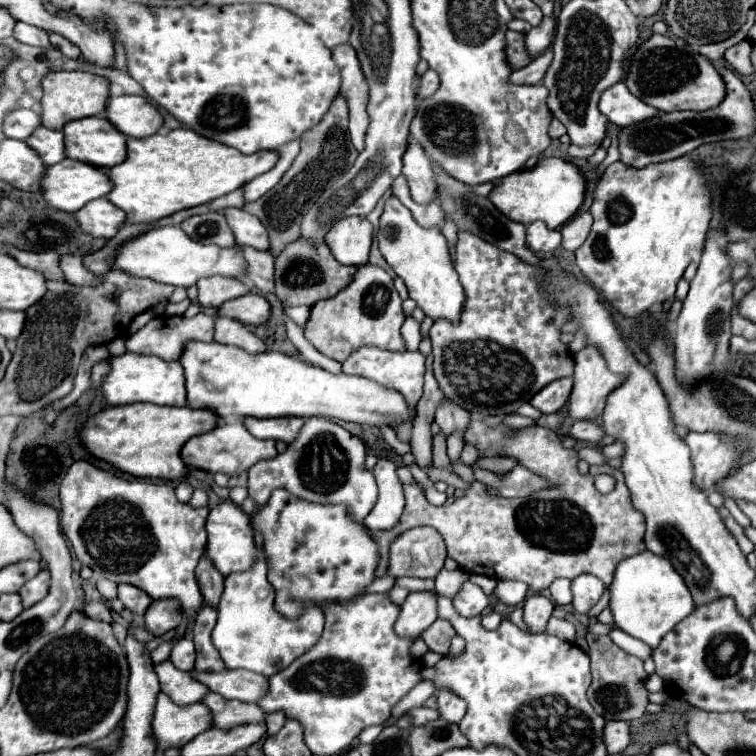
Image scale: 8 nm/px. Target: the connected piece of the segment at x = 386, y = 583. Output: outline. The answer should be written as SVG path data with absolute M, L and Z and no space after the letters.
M383 575L383 577L379 577L379 579L375 579L373 581L373 585L369 587L369 593L381 593L381 591L391 591L391 587L395 585L395 577L393 575Z

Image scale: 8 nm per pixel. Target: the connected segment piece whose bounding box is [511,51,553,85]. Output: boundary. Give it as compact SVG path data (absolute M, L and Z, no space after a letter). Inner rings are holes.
M545 51L543 55L539 55L537 59L533 59L527 67L523 69L517 69L511 73L511 81L513 83L525 83L525 85L537 85L543 81L549 65L551 65L551 59L553 59L553 53L551 51Z

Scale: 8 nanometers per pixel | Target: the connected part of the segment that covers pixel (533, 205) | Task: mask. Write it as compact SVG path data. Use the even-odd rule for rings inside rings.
M541 159L533 169L521 169L509 177L493 181L493 189L487 195L489 201L509 219L529 225L533 221L543 221L549 229L559 229L567 223L583 203L585 179L579 169L563 159Z

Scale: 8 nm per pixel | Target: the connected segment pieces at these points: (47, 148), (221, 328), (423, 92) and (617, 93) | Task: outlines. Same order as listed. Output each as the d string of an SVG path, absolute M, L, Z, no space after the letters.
M37 127L37 131L25 139L25 143L37 151L41 161L45 165L53 165L57 161L63 161L63 133L61 131L51 131L47 127Z
M227 317L215 319L215 341L221 345L233 345L241 347L247 353L263 353L265 343L255 337L243 323Z
M427 71L427 73L423 73L421 75L421 79L419 79L419 85L417 85L417 95L421 97L421 99L425 99L425 97L429 97L429 95L433 95L435 91L437 91L437 87L439 87L439 77L437 77L437 73L435 71Z
M619 81L603 91L603 95L599 99L599 111L617 127L633 125L635 121L645 121L659 113L651 105L637 101L637 97L629 93L629 89L625 87L623 81Z

